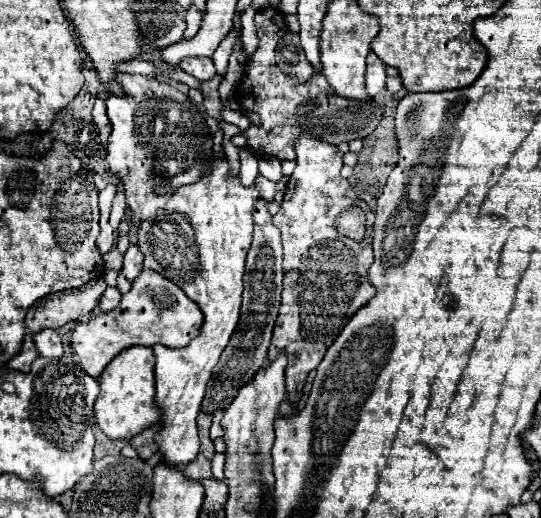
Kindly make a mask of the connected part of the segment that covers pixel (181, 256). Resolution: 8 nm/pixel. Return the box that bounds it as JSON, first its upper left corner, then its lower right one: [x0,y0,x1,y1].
[139,155,259,471]

